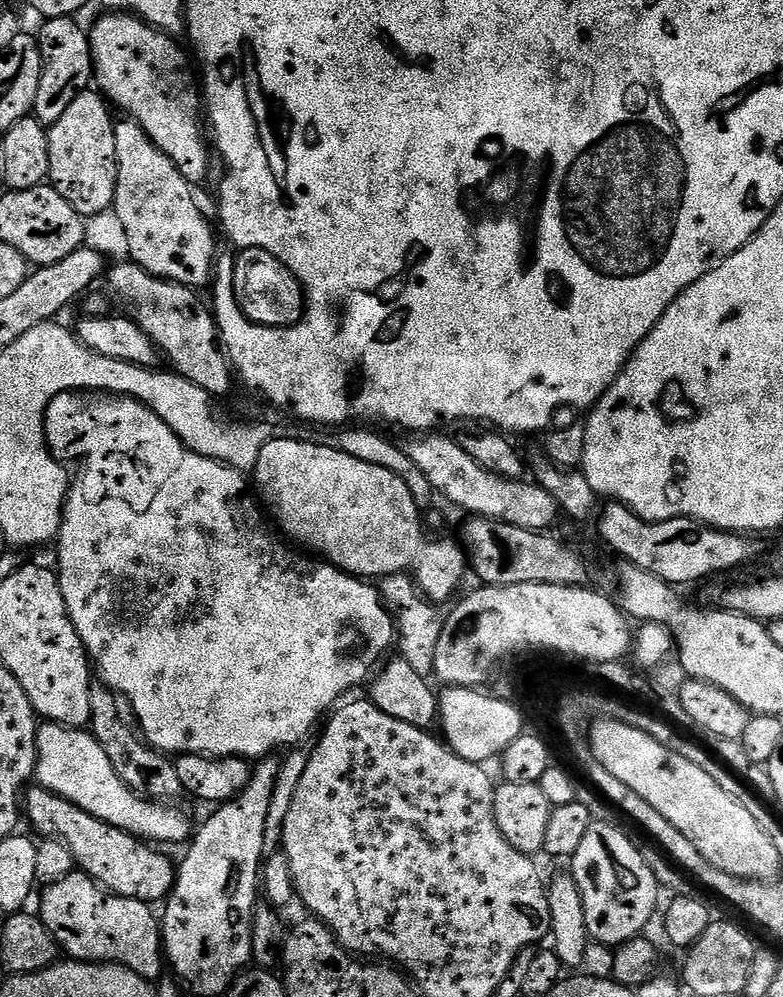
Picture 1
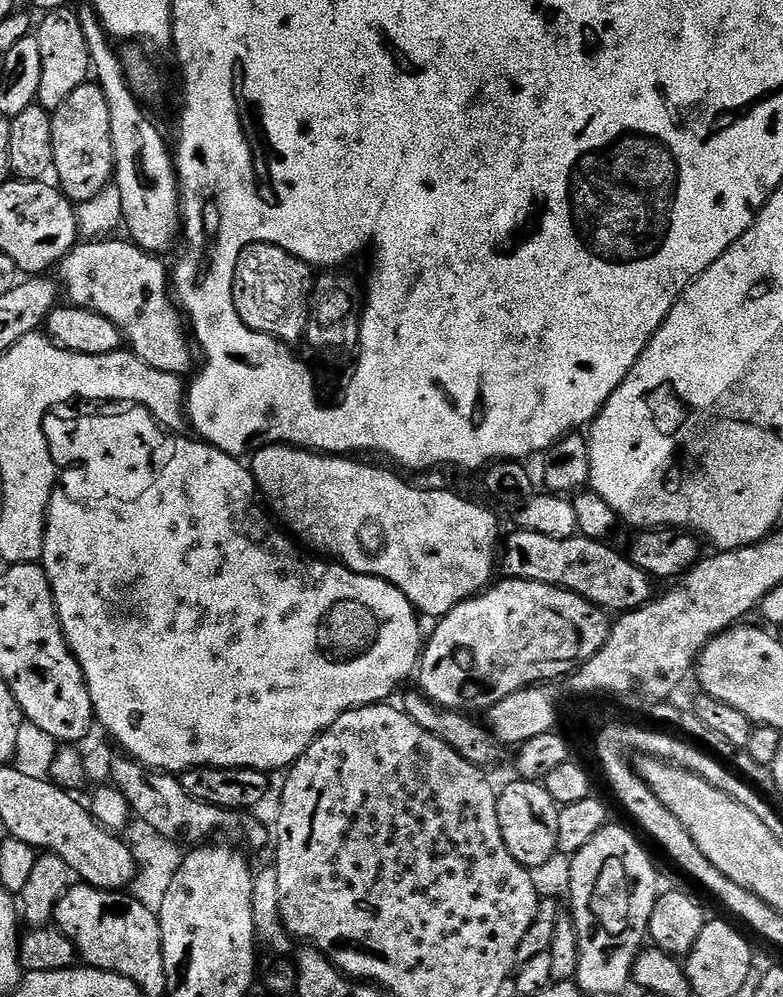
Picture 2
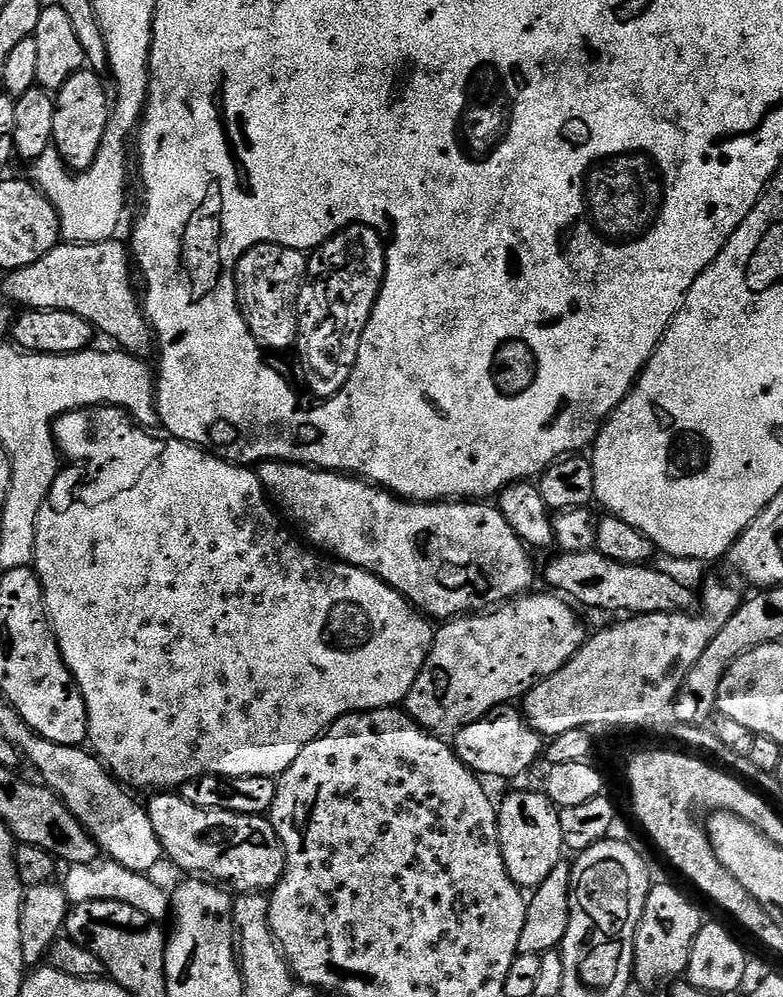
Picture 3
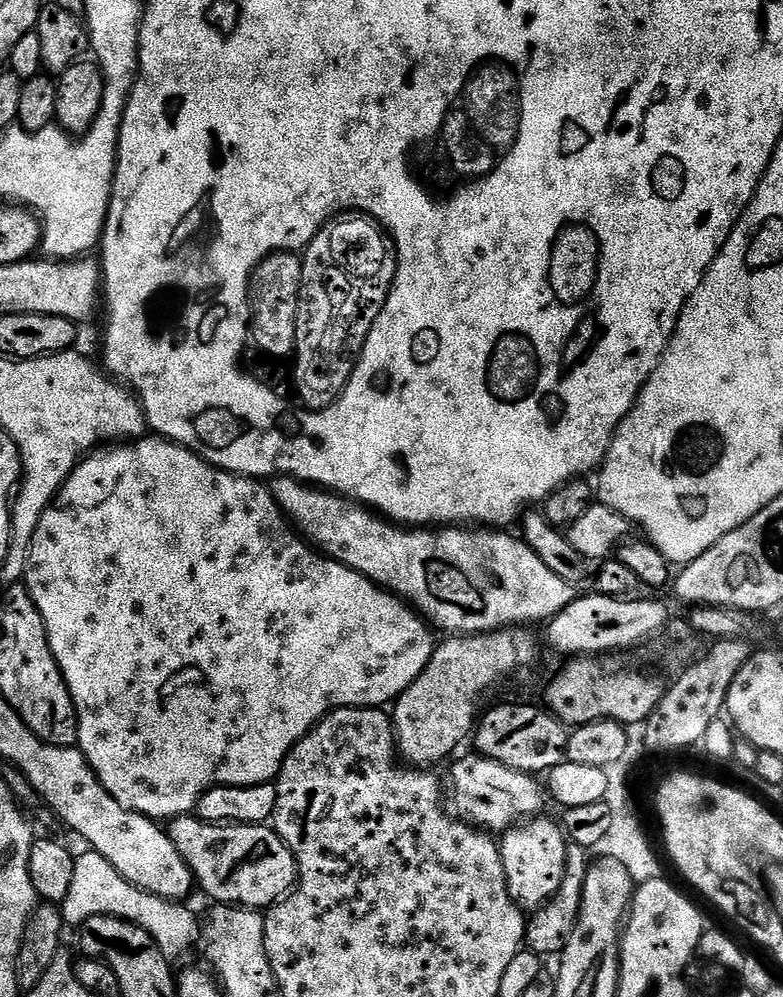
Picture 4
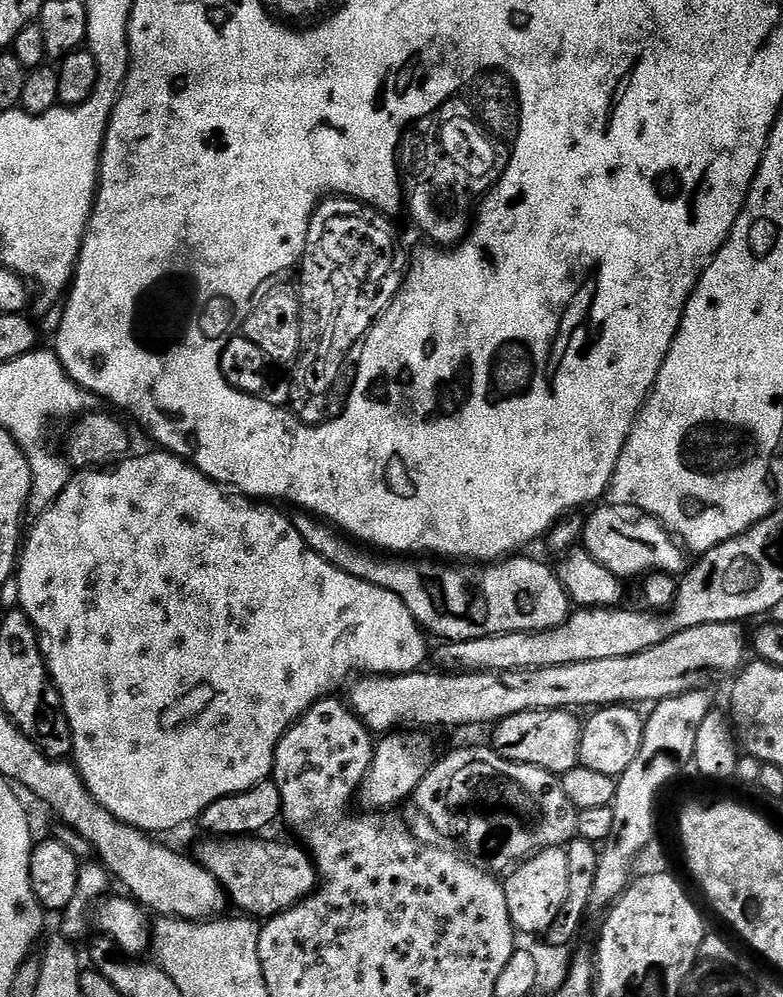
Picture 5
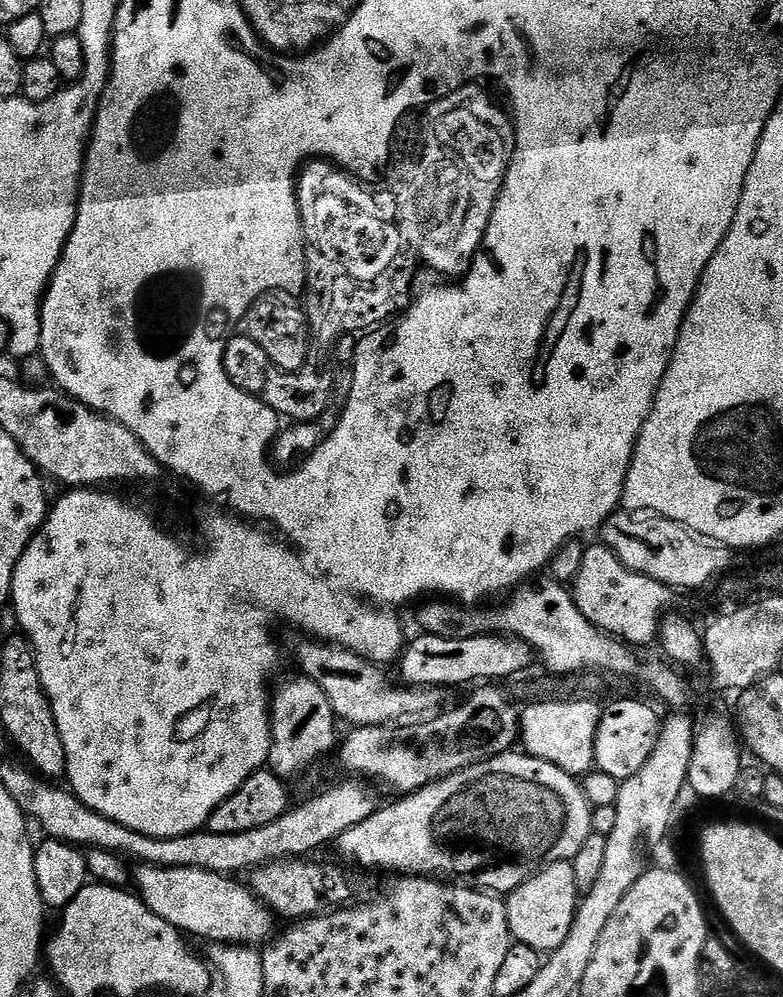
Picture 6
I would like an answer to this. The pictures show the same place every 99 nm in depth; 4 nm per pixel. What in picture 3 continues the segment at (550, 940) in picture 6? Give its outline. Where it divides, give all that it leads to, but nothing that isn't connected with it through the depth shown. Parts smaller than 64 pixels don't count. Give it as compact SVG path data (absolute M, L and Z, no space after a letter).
M543 791L540 792L512 792L504 801L498 804L498 819L500 821L500 845L502 858L506 862L506 870L510 878L522 890L535 890L539 884L546 882L550 870L562 863L566 849L562 842L562 822L560 808Z

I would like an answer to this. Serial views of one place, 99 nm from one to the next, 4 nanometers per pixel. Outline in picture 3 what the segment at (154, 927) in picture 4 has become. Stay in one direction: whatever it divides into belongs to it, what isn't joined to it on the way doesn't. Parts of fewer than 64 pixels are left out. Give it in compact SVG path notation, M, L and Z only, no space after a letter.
M107 858L101 859L94 864L74 864L67 869L68 873L62 877L64 893L68 899L69 905L75 906L85 904L86 902L126 902L126 906L134 906L134 910L142 910L142 914L146 914L150 919L157 922L164 922L170 916L170 896L167 891L163 892L158 885L151 879L151 875L143 872L135 872L134 870L126 870L126 866L122 866L118 862Z

